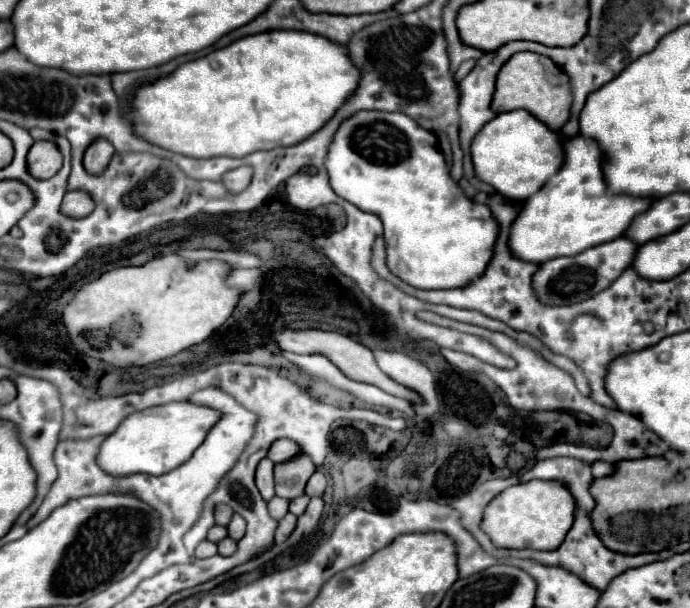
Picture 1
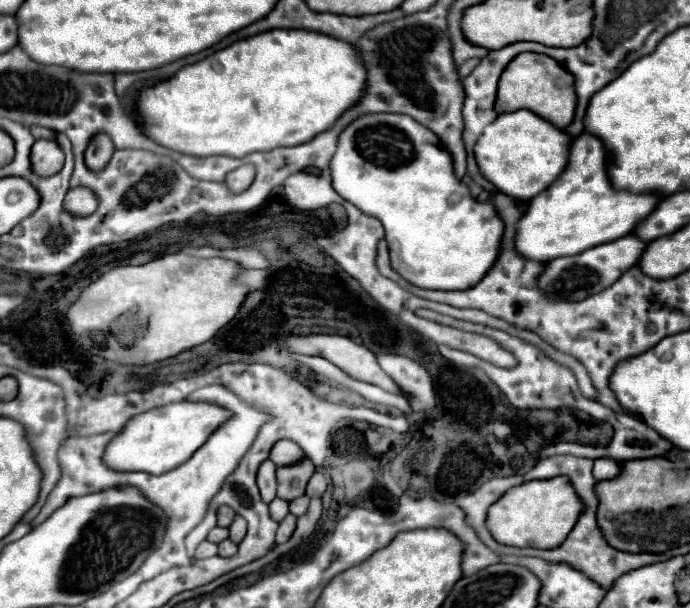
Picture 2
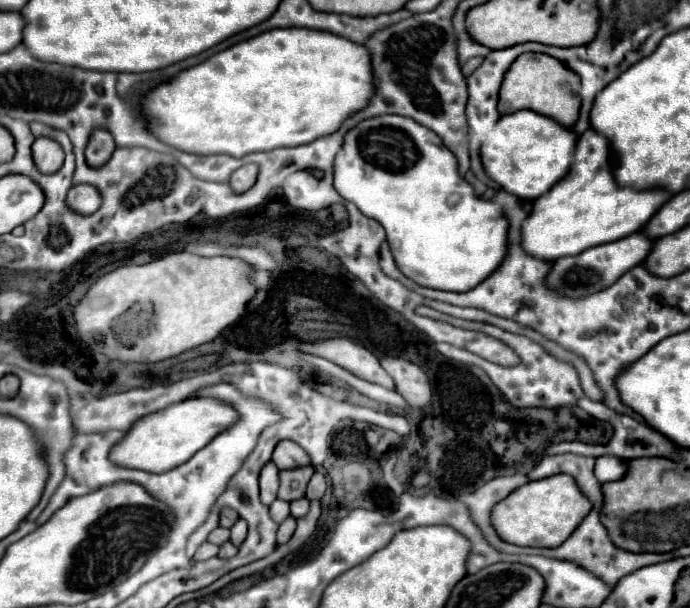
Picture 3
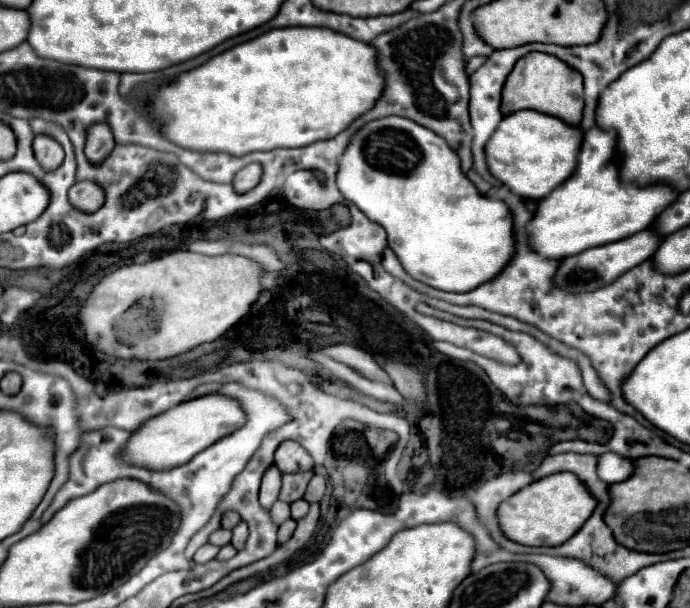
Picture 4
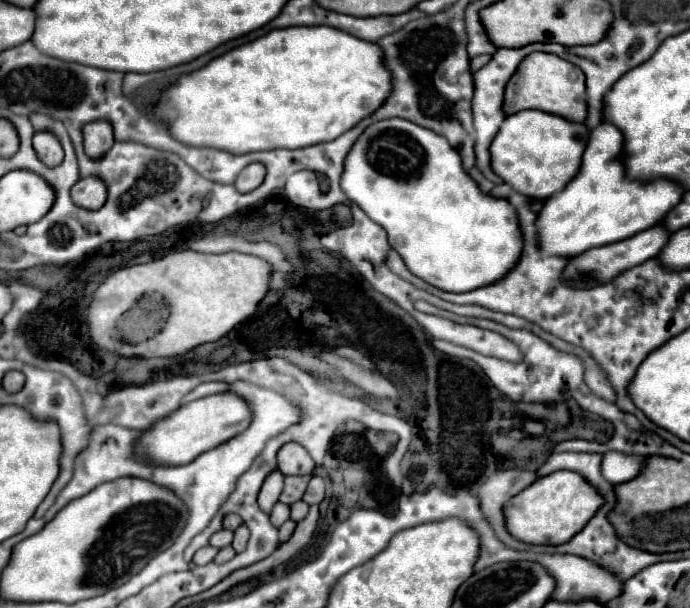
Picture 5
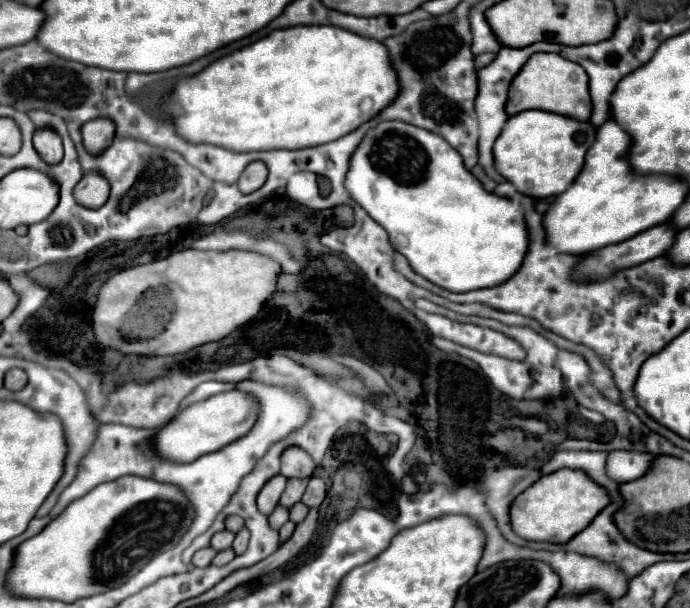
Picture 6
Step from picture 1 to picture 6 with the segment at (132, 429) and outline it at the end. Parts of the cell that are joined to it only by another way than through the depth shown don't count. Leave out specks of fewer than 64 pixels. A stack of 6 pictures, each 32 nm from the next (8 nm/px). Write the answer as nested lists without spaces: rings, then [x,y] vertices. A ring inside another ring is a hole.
[[[230,390],[216,394],[200,404],[188,406],[174,420],[162,426],[156,434],[156,452],[162,452],[162,458],[176,462],[192,462],[204,454],[216,452],[230,442],[246,436],[258,420],[258,400],[254,394],[242,390]]]

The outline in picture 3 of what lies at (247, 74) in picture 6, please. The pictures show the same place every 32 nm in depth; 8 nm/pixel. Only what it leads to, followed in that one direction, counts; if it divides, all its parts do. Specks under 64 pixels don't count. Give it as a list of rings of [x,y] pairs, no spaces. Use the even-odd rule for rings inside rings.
[[[278,28],[238,42],[210,56],[206,62],[182,70],[170,82],[154,88],[144,100],[144,112],[152,132],[166,144],[190,154],[246,156],[280,146],[302,146],[316,138],[334,134],[346,118],[364,110],[376,94],[370,50],[344,36],[312,28]]]

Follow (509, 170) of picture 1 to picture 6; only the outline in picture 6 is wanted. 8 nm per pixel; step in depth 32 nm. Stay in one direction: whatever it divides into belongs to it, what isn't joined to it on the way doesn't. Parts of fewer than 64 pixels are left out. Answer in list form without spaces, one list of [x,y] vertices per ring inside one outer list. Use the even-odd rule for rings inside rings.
[[[520,112],[520,116],[512,116],[504,124],[504,130],[494,144],[496,168],[508,182],[518,188],[518,192],[532,198],[552,198],[566,192],[566,188],[570,188],[570,184],[576,180],[584,166],[584,156],[594,144],[594,140],[596,126],[592,126],[590,122],[580,122],[568,116],[556,116],[552,112]]]

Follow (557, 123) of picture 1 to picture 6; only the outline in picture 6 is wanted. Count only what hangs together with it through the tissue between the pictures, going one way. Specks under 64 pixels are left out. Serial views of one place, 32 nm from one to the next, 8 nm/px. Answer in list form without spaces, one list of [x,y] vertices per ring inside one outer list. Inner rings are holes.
[[[534,54],[514,78],[512,94],[506,104],[506,112],[510,116],[524,110],[546,110],[562,116],[572,116],[576,120],[588,120],[592,114],[588,74],[580,64],[570,62],[560,54]]]

